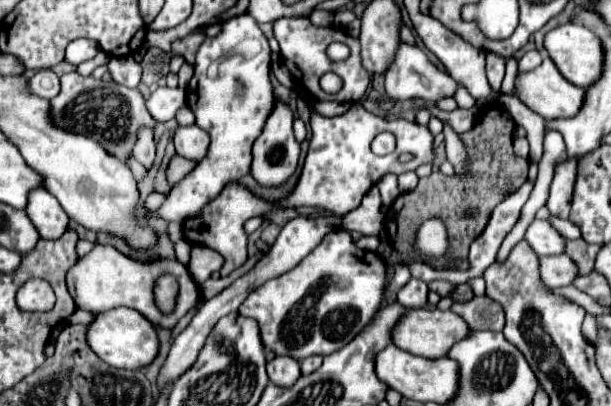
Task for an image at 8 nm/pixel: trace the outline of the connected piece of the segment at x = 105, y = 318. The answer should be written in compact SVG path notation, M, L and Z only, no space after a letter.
M113 308L95 314L93 322L87 328L87 344L109 366L123 368L123 370L137 370L151 364L159 348L155 326L133 308Z

